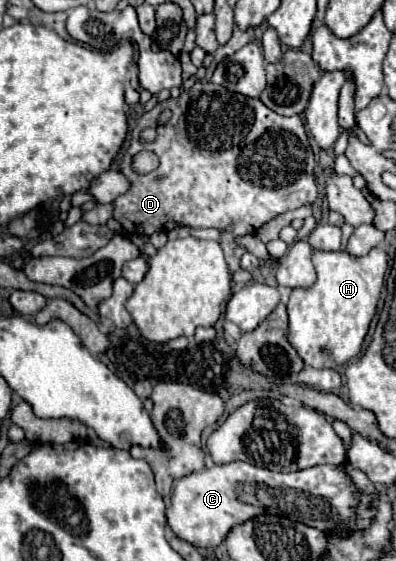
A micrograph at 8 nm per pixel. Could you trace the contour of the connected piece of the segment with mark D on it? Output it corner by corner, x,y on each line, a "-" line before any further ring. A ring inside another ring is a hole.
195,82
195,86
189,92
181,92
177,100
169,98
139,118
137,128
131,132
129,148
119,162
119,170
129,180
131,188
113,202
113,216
127,230
127,234
139,236
151,236
155,230
169,232
179,226
225,228
231,224
233,234
221,234
221,246
227,256
229,270
235,272
239,270
239,260
233,256
231,242
237,236
255,234
263,224
267,224
275,216
295,210
303,204
315,202
319,188
315,182
313,168
313,150
309,146
305,126
299,116
281,116
269,110
259,98
235,94
211,82
-
163,110
171,110
171,118
167,120
167,124
157,126
157,138
151,144
141,144
139,132
147,128
151,122
159,122
-
145,148
157,154
159,166
151,174
139,176
131,170
131,158

